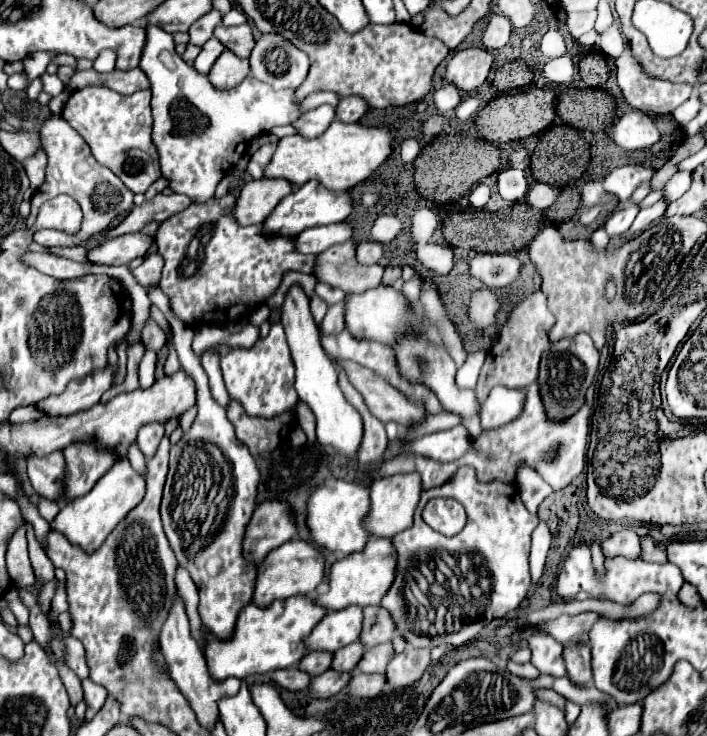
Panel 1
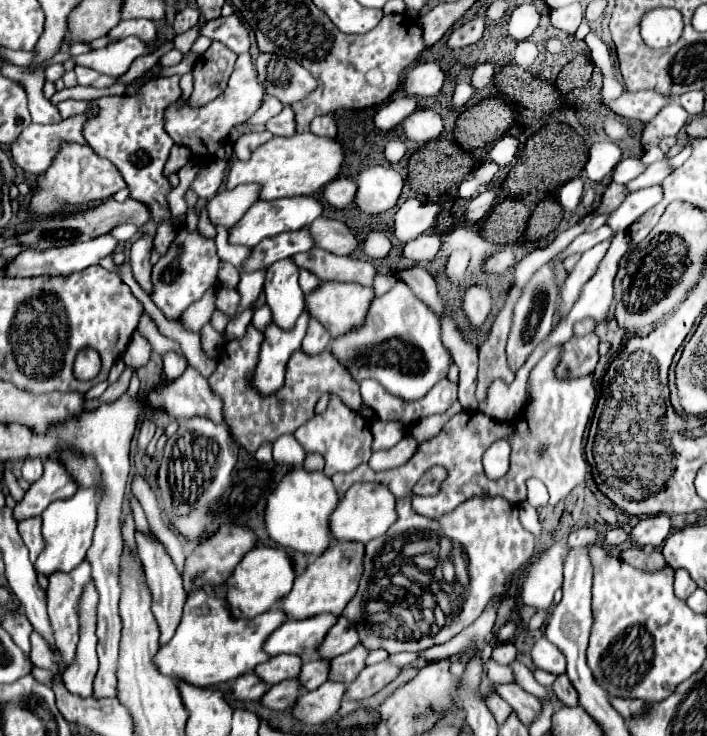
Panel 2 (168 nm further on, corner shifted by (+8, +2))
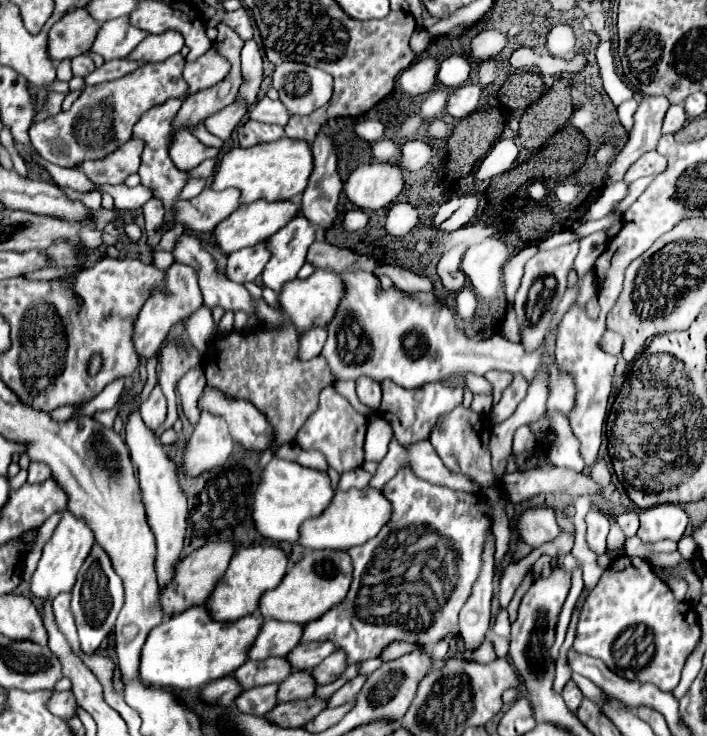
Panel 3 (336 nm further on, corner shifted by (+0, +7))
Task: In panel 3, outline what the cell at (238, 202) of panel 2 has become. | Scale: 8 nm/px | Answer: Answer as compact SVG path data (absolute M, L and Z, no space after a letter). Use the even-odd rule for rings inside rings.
M206 187L198 197L174 203L174 223L162 223L160 231L172 229L172 225L180 223L184 229L194 233L210 233L220 221L224 221L234 209L240 207L238 203L240 191L226 189L226 191L212 191Z

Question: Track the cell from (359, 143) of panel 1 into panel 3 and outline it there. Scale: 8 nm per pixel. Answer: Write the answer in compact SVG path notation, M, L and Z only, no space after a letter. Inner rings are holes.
M282 137L280 141L260 143L248 149L234 147L230 149L218 163L210 189L224 191L228 187L240 189L240 203L252 203L258 199L266 201L288 201L298 197L308 183L312 173L312 151L310 145L304 141L294 141Z

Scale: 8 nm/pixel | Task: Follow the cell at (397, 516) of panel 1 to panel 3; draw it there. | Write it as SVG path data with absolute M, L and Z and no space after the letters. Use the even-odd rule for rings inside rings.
M364 487L364 489L348 489L336 491L330 507L318 515L316 519L306 519L300 525L300 539L298 545L306 549L338 549L348 551L350 547L364 545L368 539L376 537L378 531L388 523L392 515L392 507L382 495L382 491Z

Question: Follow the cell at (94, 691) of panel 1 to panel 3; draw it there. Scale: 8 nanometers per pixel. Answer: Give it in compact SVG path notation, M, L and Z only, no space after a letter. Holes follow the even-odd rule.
M94 543L88 559L78 571L78 579L72 589L72 599L70 599L70 611L74 615L74 623L78 627L78 637L80 637L80 647L84 653L94 653L100 647L100 643L108 637L108 633L114 629L122 603L124 603L122 579L112 569L108 553L98 543Z

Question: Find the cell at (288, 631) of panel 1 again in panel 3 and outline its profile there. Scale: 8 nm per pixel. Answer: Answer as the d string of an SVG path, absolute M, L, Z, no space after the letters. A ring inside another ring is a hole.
M196 605L172 619L164 619L154 627L142 647L138 675L150 687L166 687L176 691L200 689L210 681L230 675L246 661L246 653L256 639L264 619L252 613L232 622L212 621L210 613Z

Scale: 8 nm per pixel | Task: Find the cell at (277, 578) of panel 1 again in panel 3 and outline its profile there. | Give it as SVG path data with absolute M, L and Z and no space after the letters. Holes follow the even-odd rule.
M258 545L258 547L240 547L226 569L226 575L216 583L212 595L206 599L204 607L212 611L212 619L232 621L244 615L252 615L258 609L258 599L264 591L278 587L280 579L286 575L288 559L280 547Z

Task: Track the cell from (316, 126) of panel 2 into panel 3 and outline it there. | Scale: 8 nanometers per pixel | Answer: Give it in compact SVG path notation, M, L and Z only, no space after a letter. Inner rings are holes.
M320 133L312 145L314 171L302 195L302 213L316 227L328 229L336 219L336 203L342 191L342 181L336 173L336 155L332 139Z

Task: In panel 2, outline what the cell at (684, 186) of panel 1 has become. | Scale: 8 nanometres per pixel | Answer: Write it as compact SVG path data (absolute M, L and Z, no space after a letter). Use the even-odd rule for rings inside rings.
M650 186L650 188L636 190L622 202L618 210L612 212L606 224L610 224L610 228L616 232L626 230L628 224L636 222L646 210L656 206L660 200L662 200L662 186Z

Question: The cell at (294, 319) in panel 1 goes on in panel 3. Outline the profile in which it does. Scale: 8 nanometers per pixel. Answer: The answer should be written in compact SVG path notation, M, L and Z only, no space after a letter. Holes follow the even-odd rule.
M296 215L296 219L290 219L280 231L268 237L264 243L272 251L272 259L262 271L264 285L280 293L284 283L296 279L306 261L306 251L314 241L314 225L304 215Z

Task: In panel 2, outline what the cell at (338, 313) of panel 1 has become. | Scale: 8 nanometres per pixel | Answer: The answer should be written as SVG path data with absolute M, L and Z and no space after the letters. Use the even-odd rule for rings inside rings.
M310 320L308 332L302 342L302 350L308 354L318 354L328 346L330 340L332 340L332 336L328 336L328 330L318 320Z

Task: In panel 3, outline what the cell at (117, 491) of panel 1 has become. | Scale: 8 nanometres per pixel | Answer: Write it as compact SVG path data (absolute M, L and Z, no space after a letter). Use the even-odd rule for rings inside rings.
M64 511L60 525L56 527L50 541L44 545L42 559L38 561L38 567L30 577L32 595L42 601L46 601L46 599L52 601L56 595L72 591L72 587L76 583L76 573L82 567L84 559L88 557L92 545L94 545L94 539L92 539L92 531L88 531L88 525L80 519L76 519L70 511Z

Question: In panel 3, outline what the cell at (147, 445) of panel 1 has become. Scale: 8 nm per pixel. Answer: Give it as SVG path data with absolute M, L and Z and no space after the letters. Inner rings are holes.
M158 385L152 389L150 397L140 405L140 413L142 413L144 423L148 427L152 427L154 431L164 423L164 419L166 419L166 397L162 395Z

